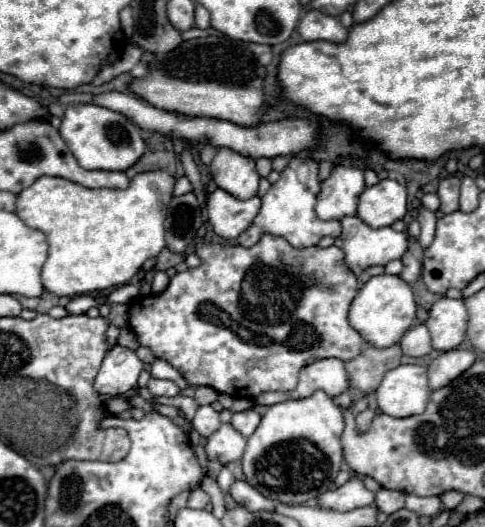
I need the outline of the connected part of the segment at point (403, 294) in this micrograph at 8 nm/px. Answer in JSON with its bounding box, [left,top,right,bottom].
[350,276,416,348]

